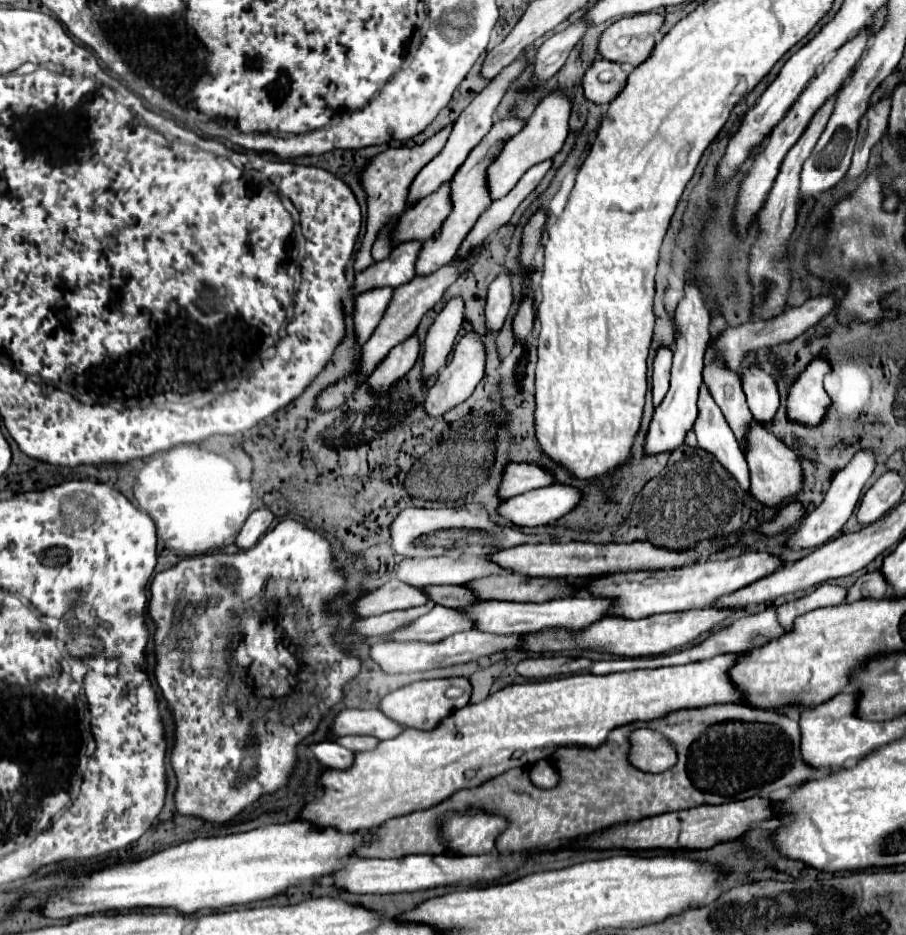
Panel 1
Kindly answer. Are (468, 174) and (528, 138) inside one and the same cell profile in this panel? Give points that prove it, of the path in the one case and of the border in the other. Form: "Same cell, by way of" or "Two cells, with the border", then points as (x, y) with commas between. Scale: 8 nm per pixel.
Two cells, with the border (492, 200), (487, 181), (488, 168), (491, 167), (496, 156), (499, 156), (499, 153), (503, 150), (504, 144), (512, 136), (522, 131), (526, 122)

